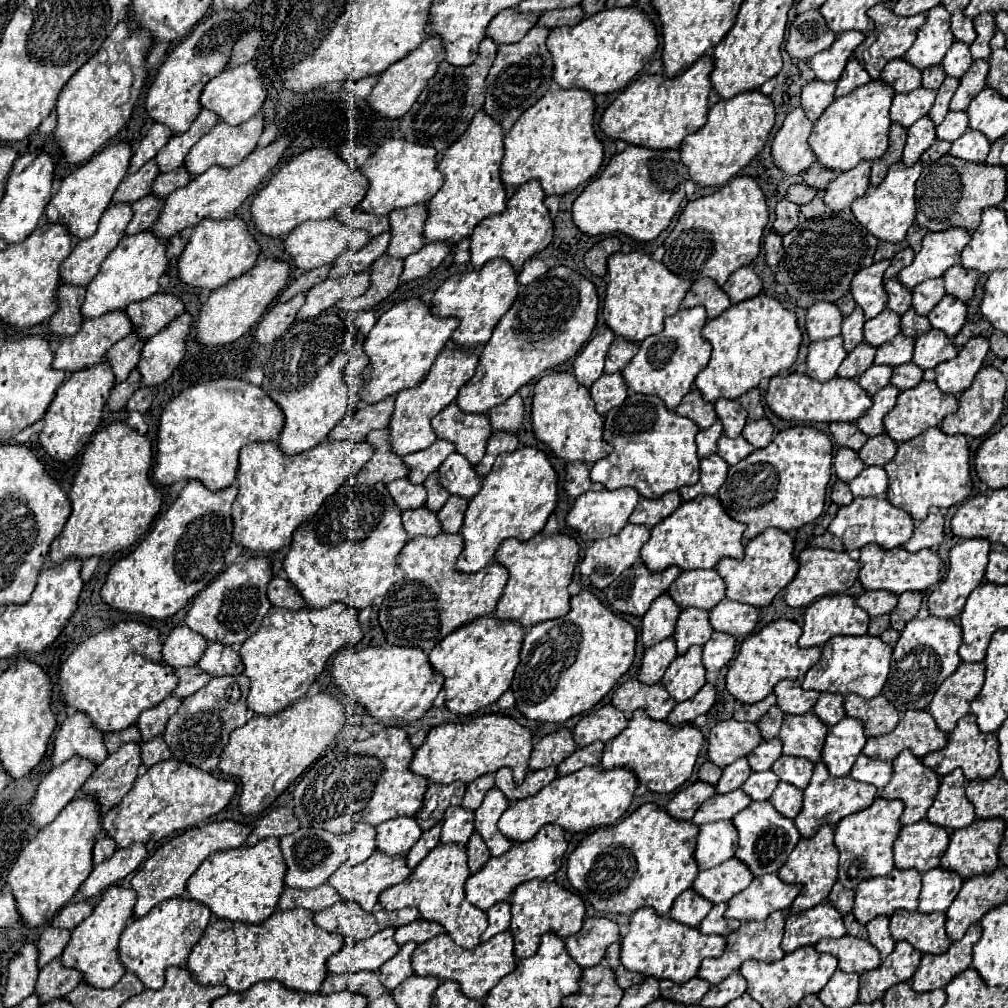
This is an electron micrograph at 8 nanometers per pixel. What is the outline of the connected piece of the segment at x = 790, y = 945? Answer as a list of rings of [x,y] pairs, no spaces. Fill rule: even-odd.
[[[820,903],[812,909],[786,917],[786,933],[782,939],[782,951],[792,953],[806,945],[816,945],[824,937],[844,937],[846,929],[842,915],[828,903]]]

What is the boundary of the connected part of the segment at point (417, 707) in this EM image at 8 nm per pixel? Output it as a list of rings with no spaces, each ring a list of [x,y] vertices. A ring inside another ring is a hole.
[[[366,647],[358,653],[346,649],[336,655],[332,661],[332,683],[340,687],[346,697],[356,701],[366,709],[368,715],[388,721],[388,719],[400,719],[406,723],[414,723],[422,719],[422,715],[432,707],[432,701],[440,693],[440,677],[428,667],[428,657],[422,651],[416,651],[416,647]]]

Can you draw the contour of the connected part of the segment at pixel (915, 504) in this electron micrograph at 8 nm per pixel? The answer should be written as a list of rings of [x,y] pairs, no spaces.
[[[928,429],[922,435],[898,445],[892,461],[886,463],[886,473],[890,477],[888,501],[912,515],[912,519],[922,521],[930,507],[948,509],[962,503],[970,491],[970,451],[964,435],[946,435],[942,429]]]

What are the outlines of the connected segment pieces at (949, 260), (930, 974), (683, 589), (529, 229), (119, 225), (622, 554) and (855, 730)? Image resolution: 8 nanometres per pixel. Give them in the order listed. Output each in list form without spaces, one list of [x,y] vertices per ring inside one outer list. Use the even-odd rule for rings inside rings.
[[[960,227],[942,233],[926,233],[920,253],[916,253],[914,261],[896,275],[898,283],[914,289],[926,279],[940,277],[948,267],[960,263],[960,253],[970,243],[970,237],[970,231]]]
[[[980,925],[968,927],[960,941],[954,941],[942,955],[922,955],[922,961],[912,975],[912,989],[918,993],[946,987],[958,973],[966,971],[972,963],[972,949],[982,937]]]
[[[714,569],[684,571],[676,579],[676,583],[672,583],[668,595],[674,599],[674,603],[680,609],[698,607],[704,611],[710,611],[726,597],[724,581],[720,579],[720,575],[716,575]]]
[[[528,181],[508,199],[504,213],[480,221],[480,225],[474,229],[470,237],[470,255],[472,255],[470,265],[474,269],[480,269],[484,263],[496,257],[504,257],[510,261],[514,271],[520,273],[524,261],[546,249],[550,241],[552,241],[552,219],[548,209],[544,207],[544,191],[540,189],[538,181]]]
[[[118,203],[118,205],[110,205],[100,223],[98,223],[98,231],[84,241],[78,241],[72,249],[72,253],[64,259],[64,263],[60,265],[60,283],[70,283],[70,285],[78,285],[78,287],[86,287],[88,281],[98,273],[102,261],[106,259],[106,255],[118,245],[118,241],[124,237],[124,227],[128,225],[128,219],[132,219],[132,211],[128,203]]]
[[[626,525],[620,533],[594,541],[580,563],[580,573],[596,589],[606,589],[624,569],[640,559],[640,549],[648,541],[650,529]]]
[[[846,717],[828,729],[826,743],[822,747],[822,763],[832,777],[844,777],[862,753],[864,745],[864,727],[860,727],[858,719]]]

